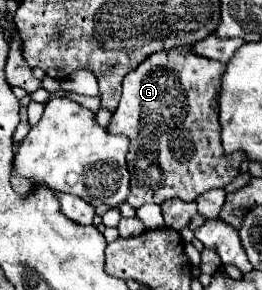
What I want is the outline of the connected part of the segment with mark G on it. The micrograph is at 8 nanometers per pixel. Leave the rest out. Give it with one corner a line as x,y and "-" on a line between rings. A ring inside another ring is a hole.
183,45
177,49
169,49
163,53
153,53
143,61
135,71
125,75
123,93
119,99
119,107
115,109
111,123
107,125
109,133
125,135
129,139
127,153
127,169
131,173
131,193
127,203
133,209
139,209
147,203
163,203
167,199
183,199
195,201
195,197
203,195
209,189
225,187
241,173
243,153
233,153
231,157
223,157
221,137
219,137
219,77
223,75
223,63
207,61
205,57
195,57
187,53
191,45

